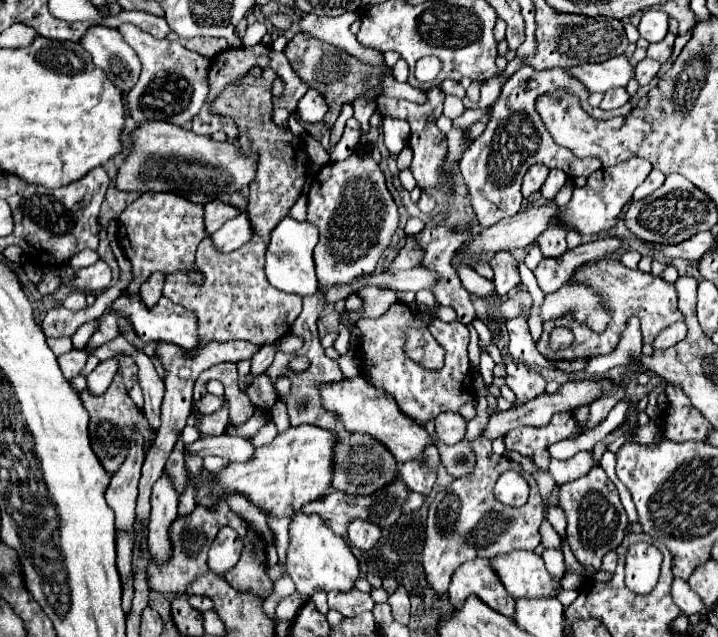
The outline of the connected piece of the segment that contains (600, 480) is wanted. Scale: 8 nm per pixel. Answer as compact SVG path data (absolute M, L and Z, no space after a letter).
M594 466L586 476L558 486L558 500L568 518L566 534L572 554L580 564L600 570L602 556L624 540L624 528L628 526L628 518L616 486L608 480L600 466Z

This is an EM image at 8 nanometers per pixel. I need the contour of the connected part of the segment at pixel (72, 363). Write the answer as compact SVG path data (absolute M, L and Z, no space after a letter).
M74 348L72 352L68 352L68 354L64 354L64 356L58 358L60 368L62 368L62 374L64 374L68 380L72 380L74 376L78 376L78 374L82 372L86 360L88 360L88 352L76 350L76 348Z

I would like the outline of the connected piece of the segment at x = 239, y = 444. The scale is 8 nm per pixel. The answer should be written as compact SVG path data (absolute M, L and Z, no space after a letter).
M212 436L212 438L204 438L204 440L196 440L194 444L188 444L184 448L190 454L198 454L198 456L222 456L224 460L230 462L250 462L254 458L254 444L250 440L238 438L238 436Z

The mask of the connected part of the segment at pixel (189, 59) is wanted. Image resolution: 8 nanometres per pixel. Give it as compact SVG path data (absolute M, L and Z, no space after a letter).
M136 24L118 26L124 40L134 48L142 62L142 74L136 86L126 96L128 110L132 118L140 124L144 120L162 120L182 128L192 126L192 118L208 100L208 68L210 60L198 52L192 52L178 42L156 40L154 36L142 32Z

